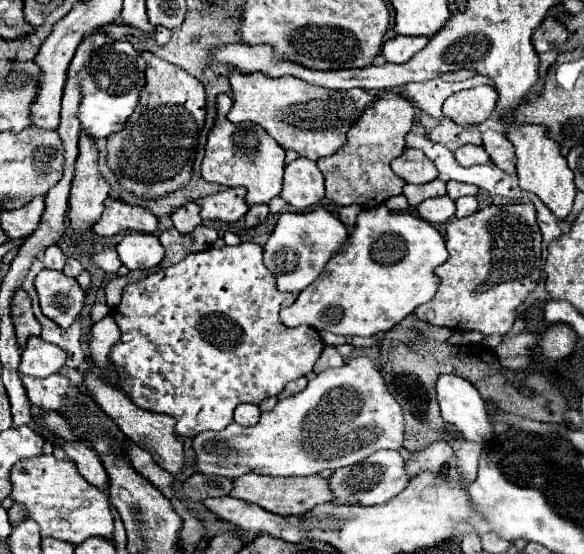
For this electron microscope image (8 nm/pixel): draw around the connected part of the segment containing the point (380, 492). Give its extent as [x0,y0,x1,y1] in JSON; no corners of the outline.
[330,450,410,506]

